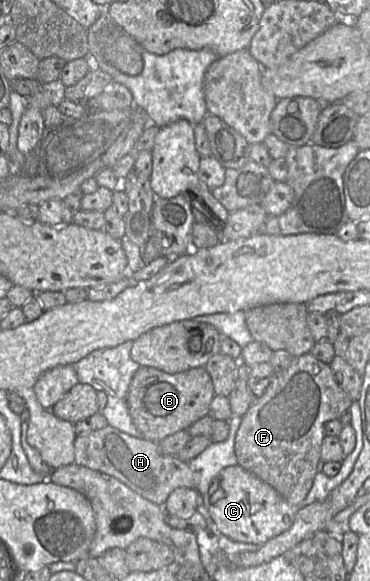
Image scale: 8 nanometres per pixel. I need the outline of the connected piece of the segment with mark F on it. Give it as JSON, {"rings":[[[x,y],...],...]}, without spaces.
{"rings":[[[310,353],[294,357],[286,370],[276,373],[264,395],[242,417],[234,446],[237,465],[272,486],[290,505],[300,505],[318,472],[325,424],[339,420],[352,402],[338,385],[329,364]]]}

